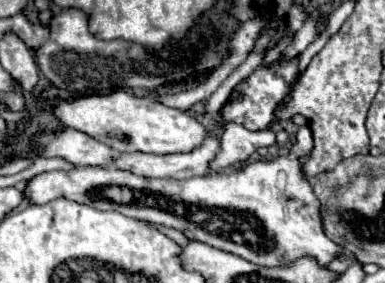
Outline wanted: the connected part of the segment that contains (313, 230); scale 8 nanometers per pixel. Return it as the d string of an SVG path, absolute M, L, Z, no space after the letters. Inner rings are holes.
M308 126L298 130L298 142L292 144L286 156L276 160L256 160L230 174L210 174L206 178L172 180L144 178L118 168L74 168L44 172L30 180L28 198L32 204L46 204L58 196L82 202L100 210L118 210L126 216L180 230L192 240L212 248L232 252L262 266L282 266L300 256L314 256L318 264L328 266L342 248L322 232L320 202L314 196L310 182L302 176L298 158L314 148ZM128 186L138 192L138 204L116 204L106 198L104 188Z

